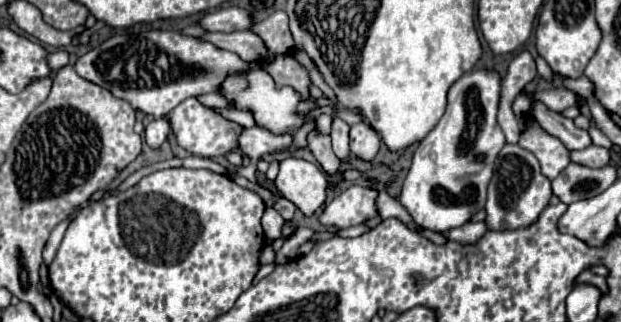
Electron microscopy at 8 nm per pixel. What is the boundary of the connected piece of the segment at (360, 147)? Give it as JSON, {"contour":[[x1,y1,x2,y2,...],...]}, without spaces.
{"contour":[[356,123,350,127,350,151,354,157,372,161,378,153,380,137,368,123]]}

